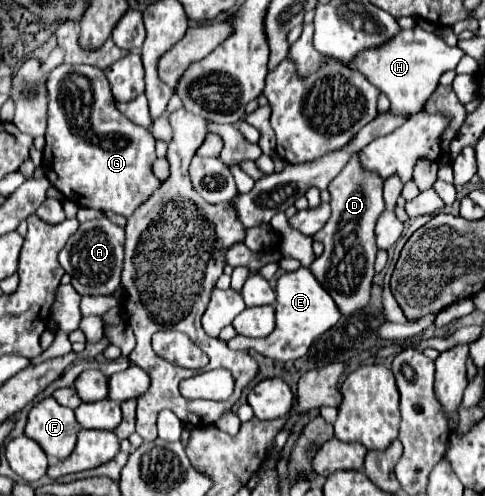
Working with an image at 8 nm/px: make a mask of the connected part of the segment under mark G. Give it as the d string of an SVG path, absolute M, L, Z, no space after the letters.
M58 65L46 77L48 91L48 131L44 149L44 173L52 187L80 207L92 207L98 211L114 211L130 217L146 197L160 185L150 173L150 165L156 160L156 140L150 129L132 123L128 117L118 113L108 79L104 71L92 65Z

